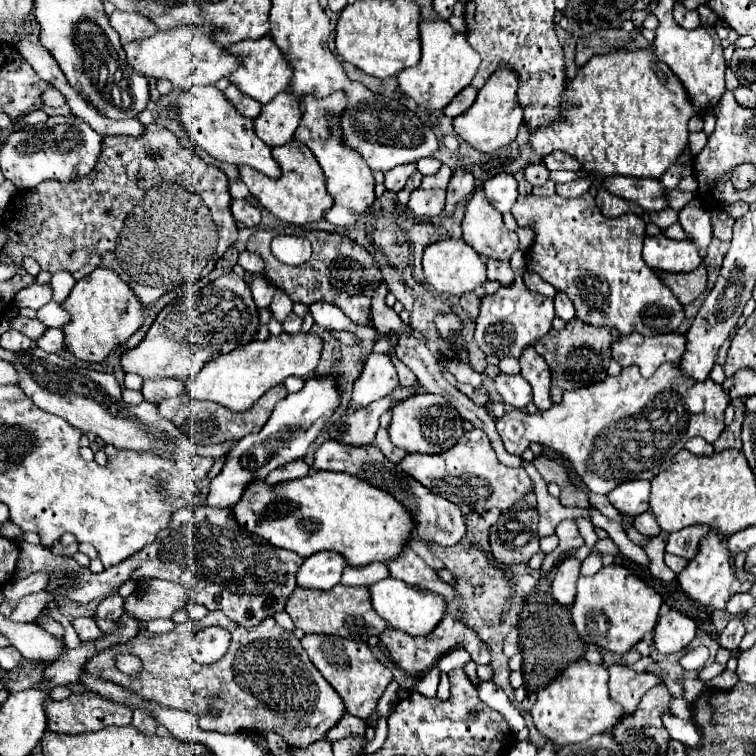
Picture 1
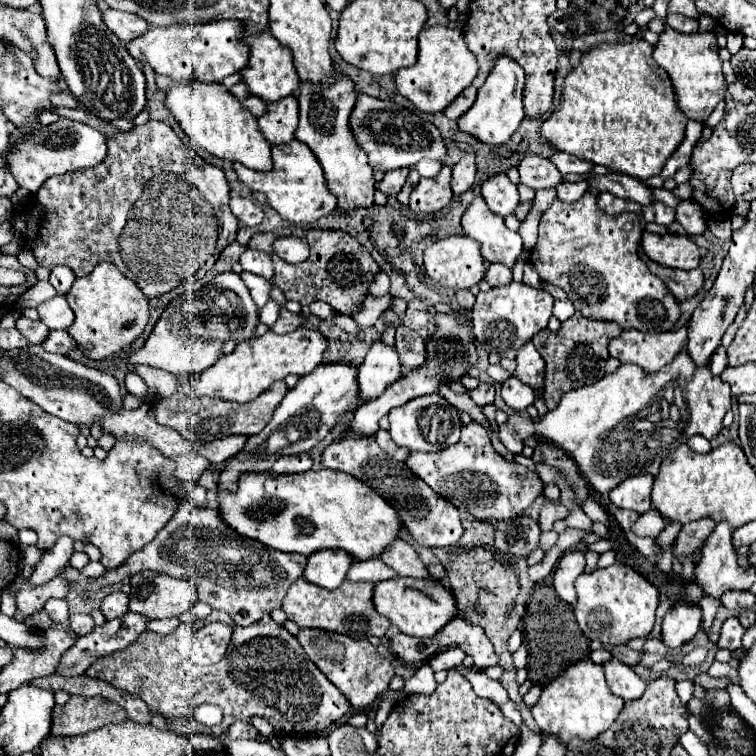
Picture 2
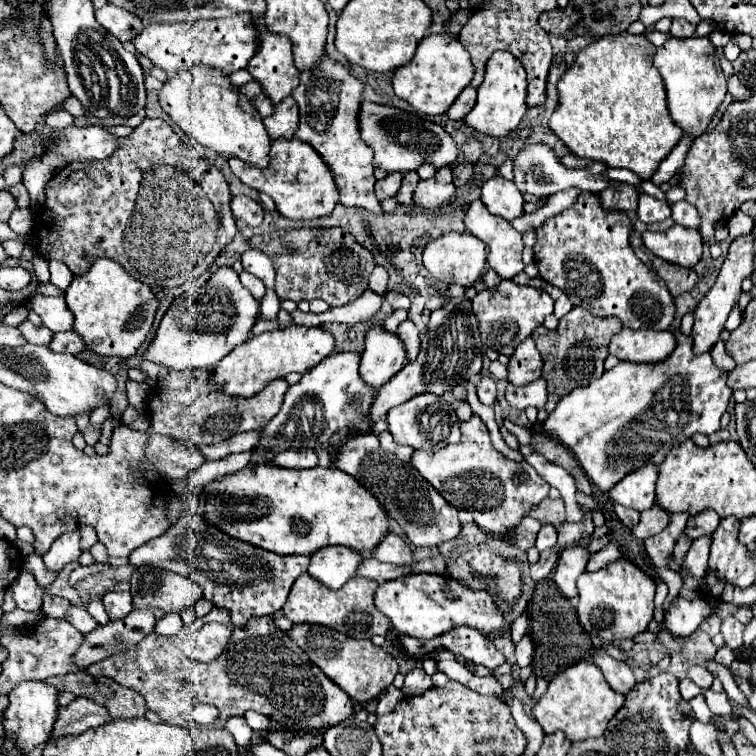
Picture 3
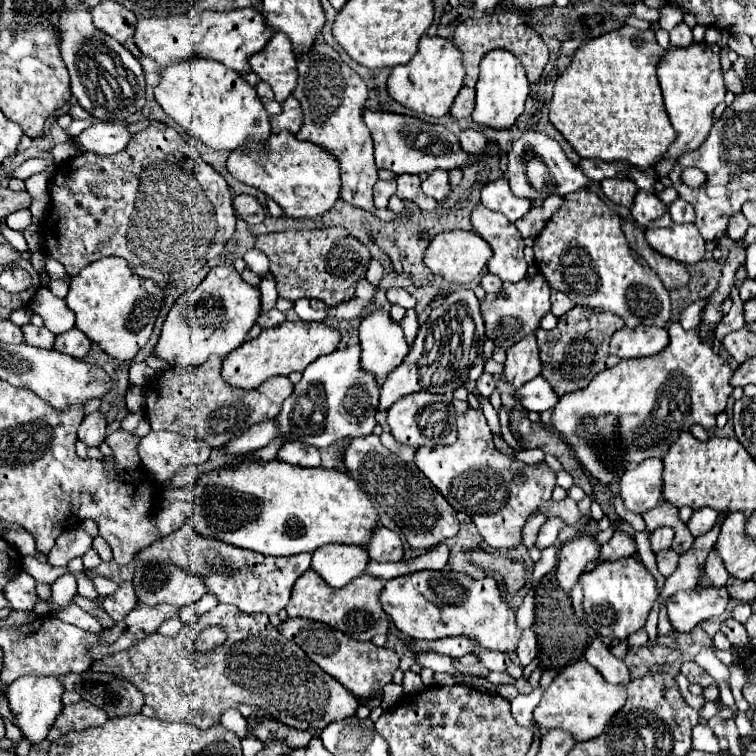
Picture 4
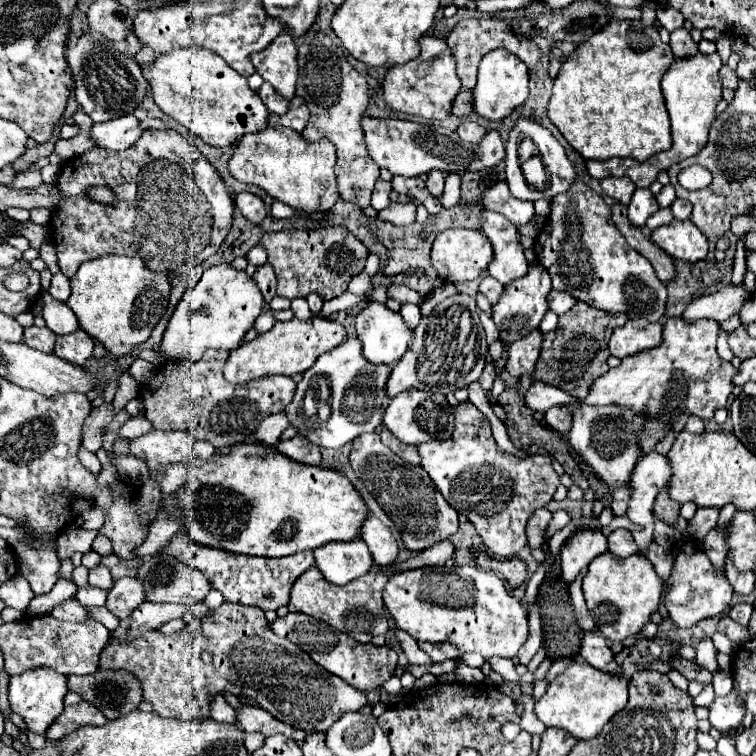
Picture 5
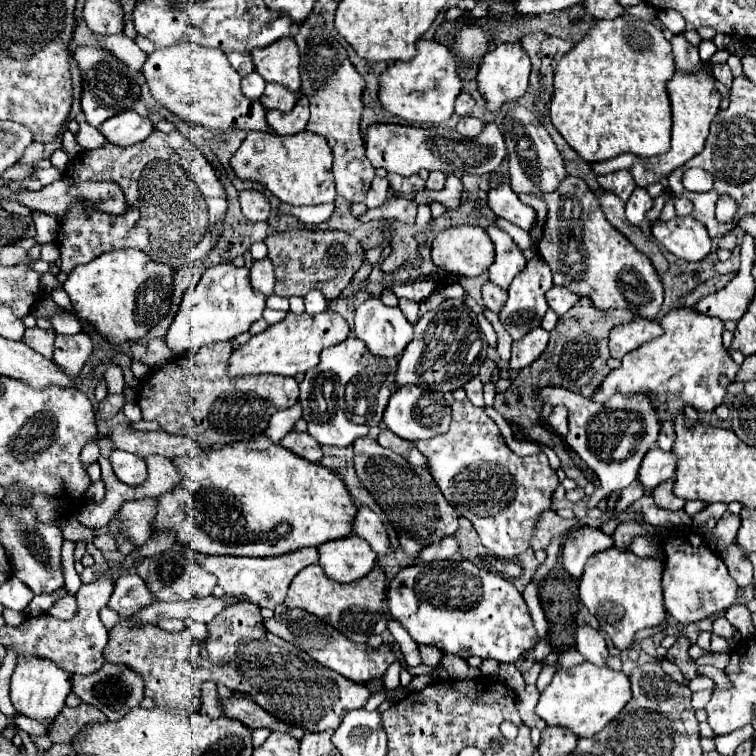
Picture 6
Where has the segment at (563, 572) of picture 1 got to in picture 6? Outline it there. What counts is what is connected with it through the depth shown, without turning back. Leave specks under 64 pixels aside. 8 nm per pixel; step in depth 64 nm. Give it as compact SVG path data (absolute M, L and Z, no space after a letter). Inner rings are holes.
M580 526L568 534L562 546L562 564L572 578L580 578L584 564L590 556L612 548L612 538L600 528Z

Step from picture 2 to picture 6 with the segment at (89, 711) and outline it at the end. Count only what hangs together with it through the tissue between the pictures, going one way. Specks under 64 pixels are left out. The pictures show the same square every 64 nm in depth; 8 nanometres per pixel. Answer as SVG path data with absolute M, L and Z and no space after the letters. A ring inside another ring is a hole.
M80 704L76 708L64 708L60 712L60 716L56 716L56 720L52 722L50 730L48 730L48 738L52 742L66 742L70 744L74 740L74 736L92 722L106 722L106 716L90 706L90 704Z

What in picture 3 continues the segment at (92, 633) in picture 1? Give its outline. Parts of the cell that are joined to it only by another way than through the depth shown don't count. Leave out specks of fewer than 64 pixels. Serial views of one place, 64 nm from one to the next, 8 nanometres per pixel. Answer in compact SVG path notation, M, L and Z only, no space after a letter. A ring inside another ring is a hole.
M70 606L68 614L66 614L66 622L70 622L82 634L88 634L88 632L92 632L92 628L98 626L96 620L84 608L78 608L78 606Z

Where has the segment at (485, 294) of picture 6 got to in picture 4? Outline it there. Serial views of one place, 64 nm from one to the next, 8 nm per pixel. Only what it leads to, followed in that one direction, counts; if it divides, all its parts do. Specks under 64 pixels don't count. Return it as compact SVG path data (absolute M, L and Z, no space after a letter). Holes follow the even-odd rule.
M490 272L482 276L482 282L480 284L484 286L486 292L500 292L500 288L502 288L502 282L494 274L490 274Z

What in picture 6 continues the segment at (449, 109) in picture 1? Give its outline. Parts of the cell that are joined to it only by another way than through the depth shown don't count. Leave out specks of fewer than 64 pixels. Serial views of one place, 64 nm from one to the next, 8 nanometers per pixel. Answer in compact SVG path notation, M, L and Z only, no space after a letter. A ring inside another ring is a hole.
M462 92L458 98L456 98L456 106L454 106L454 112L458 116L468 116L474 108L474 98L468 94L468 92Z

